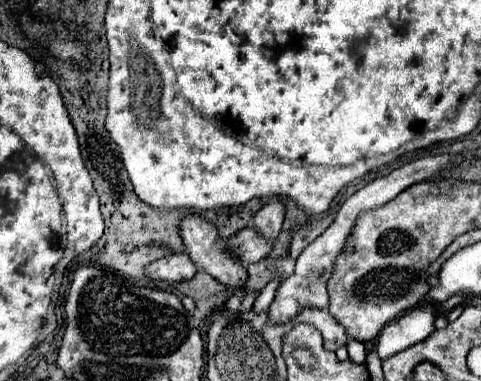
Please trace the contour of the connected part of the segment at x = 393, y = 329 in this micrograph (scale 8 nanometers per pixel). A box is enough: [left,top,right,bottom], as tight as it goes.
[378,306,436,360]

